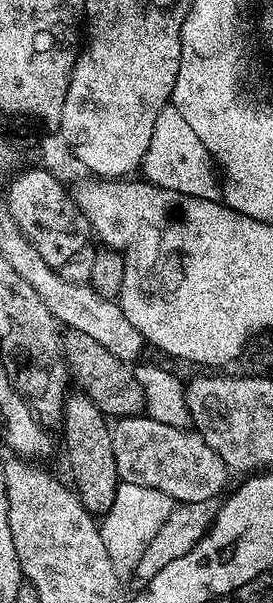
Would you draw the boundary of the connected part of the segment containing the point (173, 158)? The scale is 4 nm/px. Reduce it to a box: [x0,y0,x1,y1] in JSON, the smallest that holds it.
[140,105,221,199]

